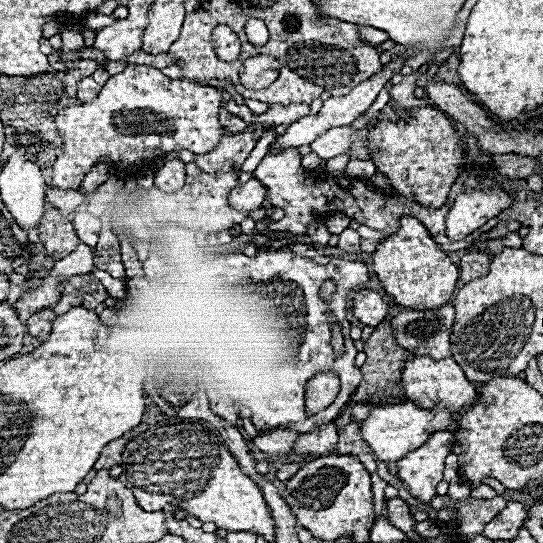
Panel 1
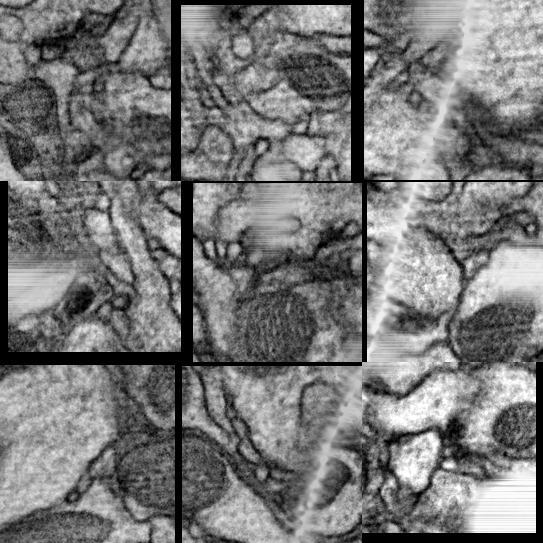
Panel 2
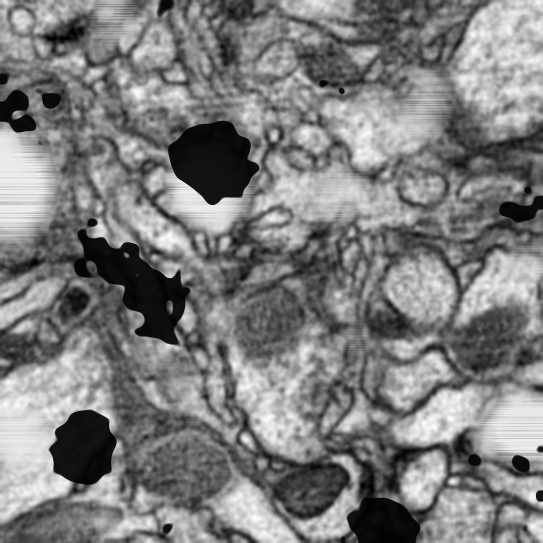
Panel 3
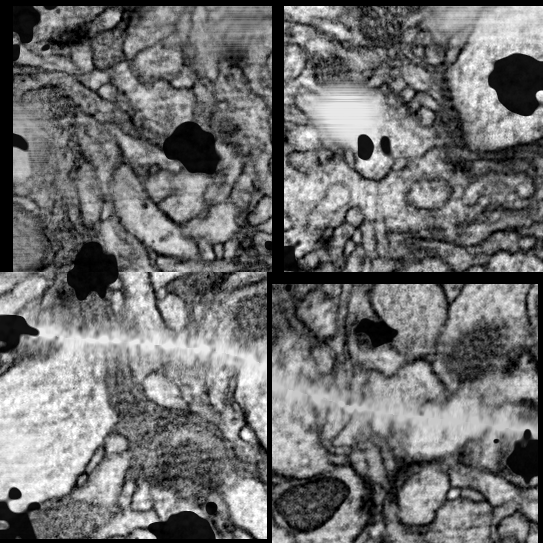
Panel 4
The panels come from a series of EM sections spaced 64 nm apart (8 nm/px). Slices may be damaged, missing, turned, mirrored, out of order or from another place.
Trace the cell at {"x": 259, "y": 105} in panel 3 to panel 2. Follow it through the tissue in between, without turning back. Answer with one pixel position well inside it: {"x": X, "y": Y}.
{"x": 244, "y": 128}

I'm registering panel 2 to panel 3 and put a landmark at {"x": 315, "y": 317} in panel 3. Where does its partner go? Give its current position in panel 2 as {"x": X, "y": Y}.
{"x": 325, "y": 326}

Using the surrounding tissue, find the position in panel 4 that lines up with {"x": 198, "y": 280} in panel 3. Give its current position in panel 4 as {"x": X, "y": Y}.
{"x": 187, "y": 274}

